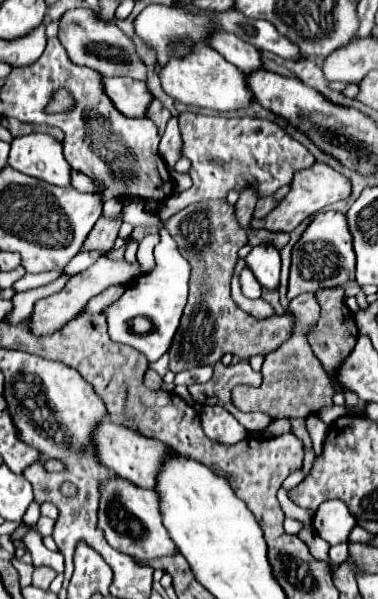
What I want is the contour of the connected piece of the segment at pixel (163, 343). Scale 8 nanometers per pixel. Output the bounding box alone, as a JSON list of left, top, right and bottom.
[101,199,191,363]

